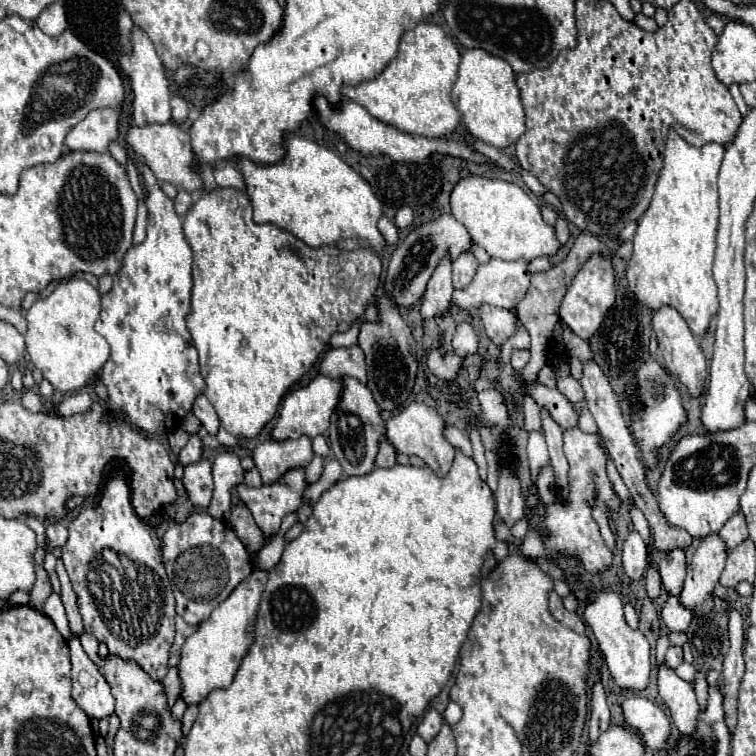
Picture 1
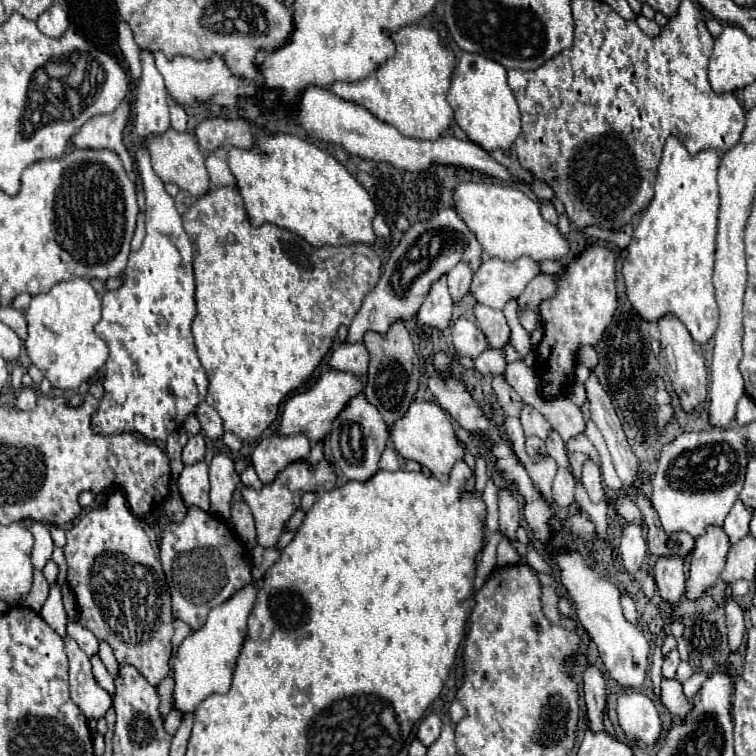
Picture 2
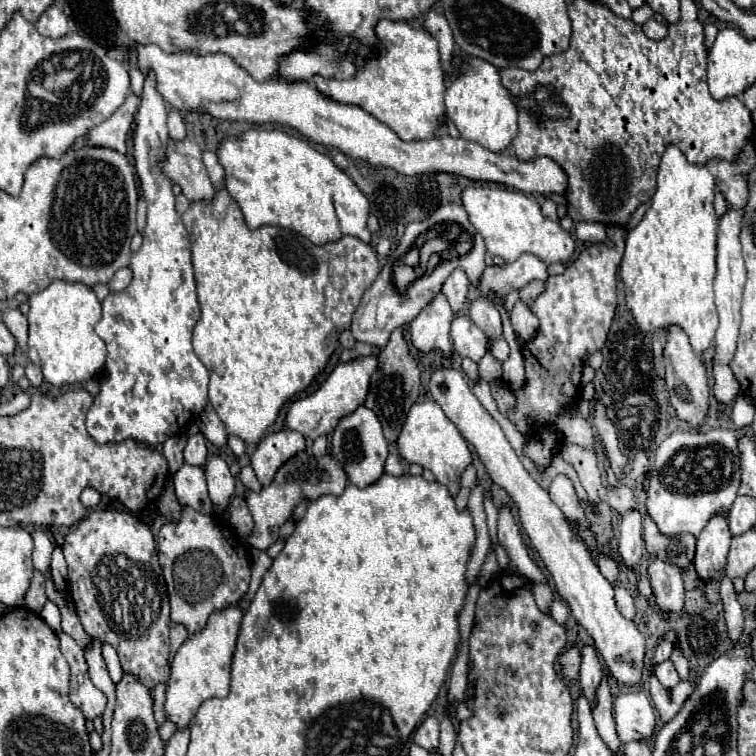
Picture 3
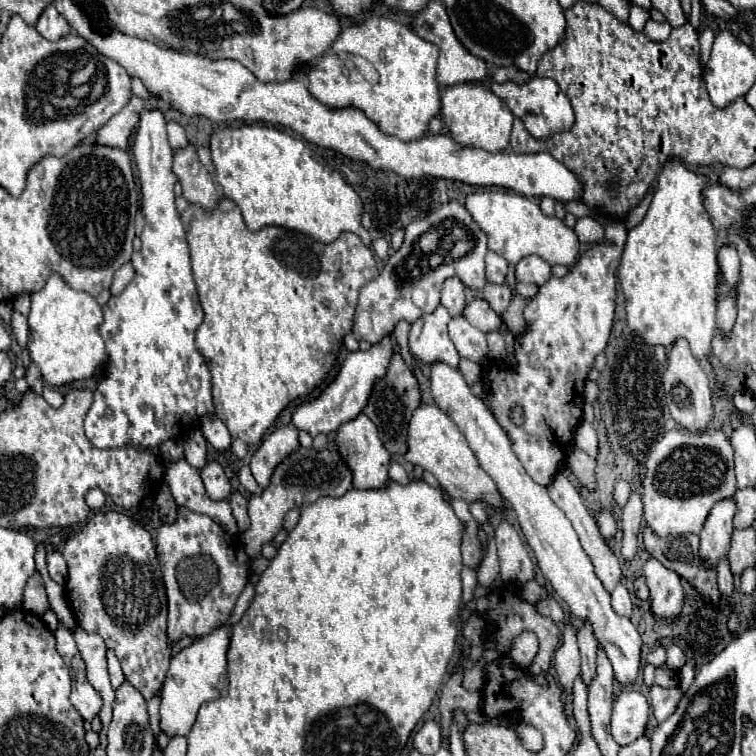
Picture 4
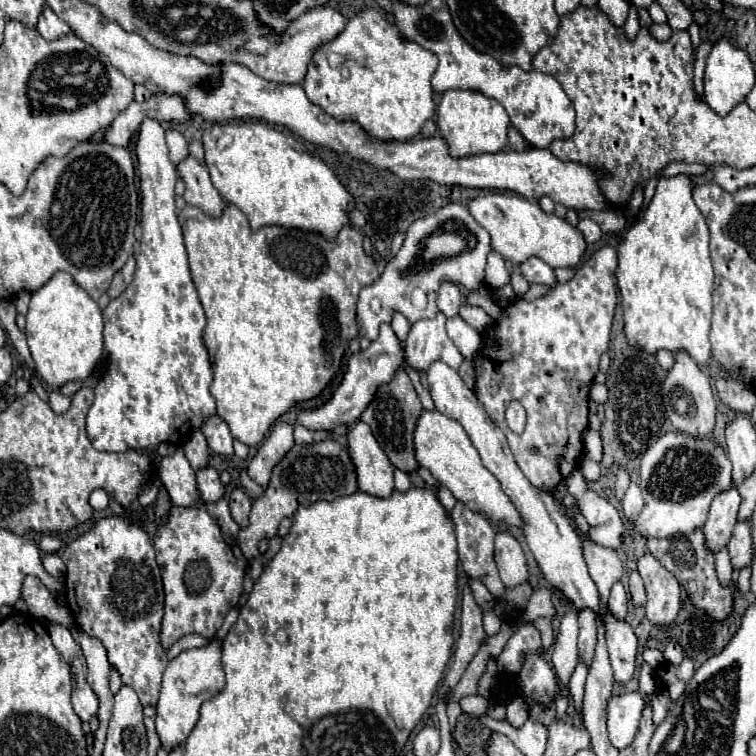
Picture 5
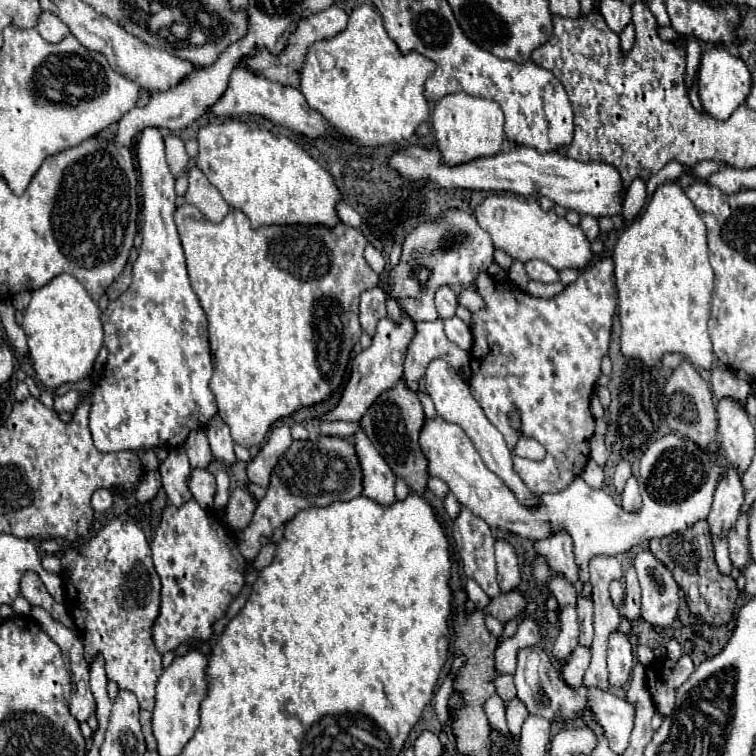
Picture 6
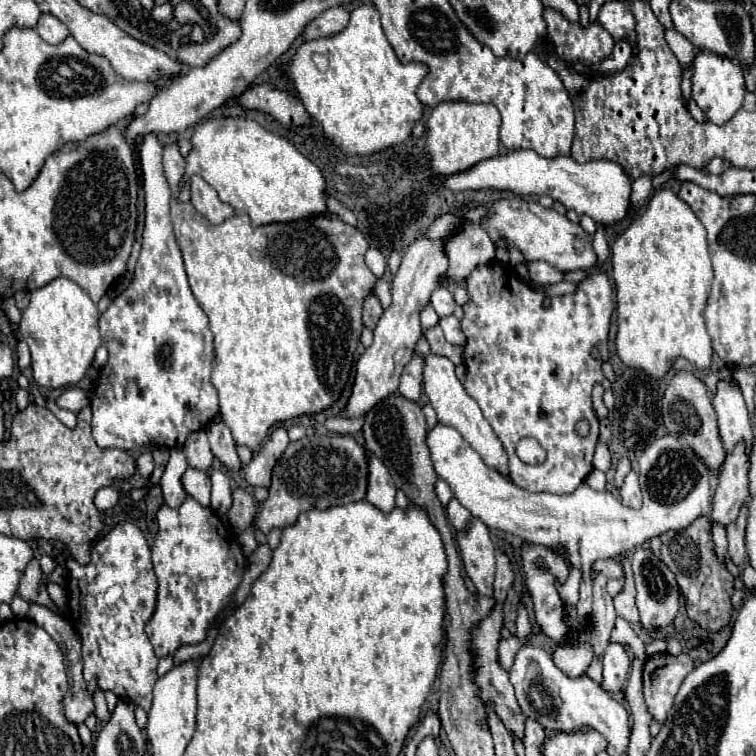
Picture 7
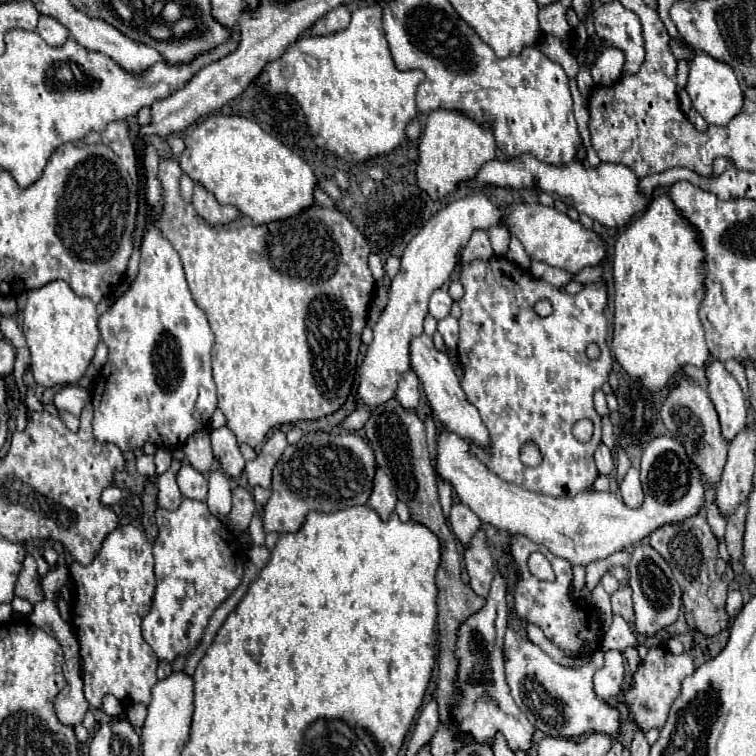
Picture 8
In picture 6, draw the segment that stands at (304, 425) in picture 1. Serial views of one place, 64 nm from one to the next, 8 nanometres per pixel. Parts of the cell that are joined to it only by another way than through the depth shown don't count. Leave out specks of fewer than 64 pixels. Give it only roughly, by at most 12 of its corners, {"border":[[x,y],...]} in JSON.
{"border":[[378,322],[324,420],[358,422],[400,378],[416,322]]}

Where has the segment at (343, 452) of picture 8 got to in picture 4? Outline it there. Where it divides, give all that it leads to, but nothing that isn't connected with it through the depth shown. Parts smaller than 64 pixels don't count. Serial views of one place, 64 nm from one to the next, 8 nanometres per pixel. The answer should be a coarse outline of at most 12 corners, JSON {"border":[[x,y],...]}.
{"border":[[298,448],[248,504],[250,558],[286,512],[352,490],[338,450]]}

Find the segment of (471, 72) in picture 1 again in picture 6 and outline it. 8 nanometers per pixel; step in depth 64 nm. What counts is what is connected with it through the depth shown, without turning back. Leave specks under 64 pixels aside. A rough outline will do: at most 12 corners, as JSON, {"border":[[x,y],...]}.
{"border":[[444,96],[430,114],[440,162],[494,156],[504,114],[494,100]]}

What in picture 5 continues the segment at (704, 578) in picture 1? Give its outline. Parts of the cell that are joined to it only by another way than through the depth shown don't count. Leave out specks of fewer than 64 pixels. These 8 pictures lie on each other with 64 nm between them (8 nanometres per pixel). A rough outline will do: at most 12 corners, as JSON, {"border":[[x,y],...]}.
{"border":[[738,488],[716,494],[704,524],[706,546],[728,544],[738,520]]}

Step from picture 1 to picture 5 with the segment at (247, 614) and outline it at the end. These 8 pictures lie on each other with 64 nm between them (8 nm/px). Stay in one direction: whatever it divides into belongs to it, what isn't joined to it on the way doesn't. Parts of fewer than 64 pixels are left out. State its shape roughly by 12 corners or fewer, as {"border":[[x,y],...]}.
{"border":[[220,642],[164,670],[156,732],[172,752],[224,688]]}

